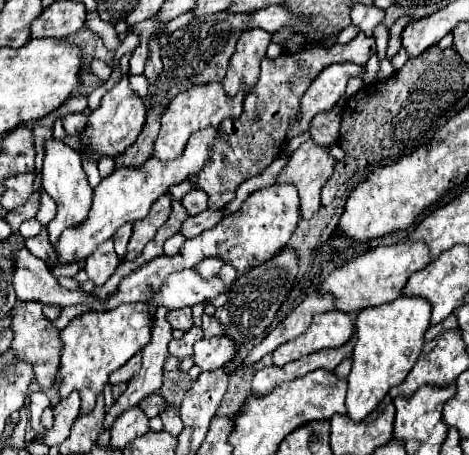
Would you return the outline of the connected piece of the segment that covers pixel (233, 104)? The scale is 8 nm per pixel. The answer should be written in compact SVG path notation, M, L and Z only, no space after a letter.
M207 82L201 86L191 86L189 90L177 94L177 98L171 100L169 110L161 118L161 132L159 132L159 138L155 140L153 156L159 160L177 158L183 152L189 140L189 134L205 126L219 126L225 118L239 118L239 114L243 112L243 98L245 98L245 90L241 88L235 94L235 98L229 100L225 90L221 90L221 82Z

